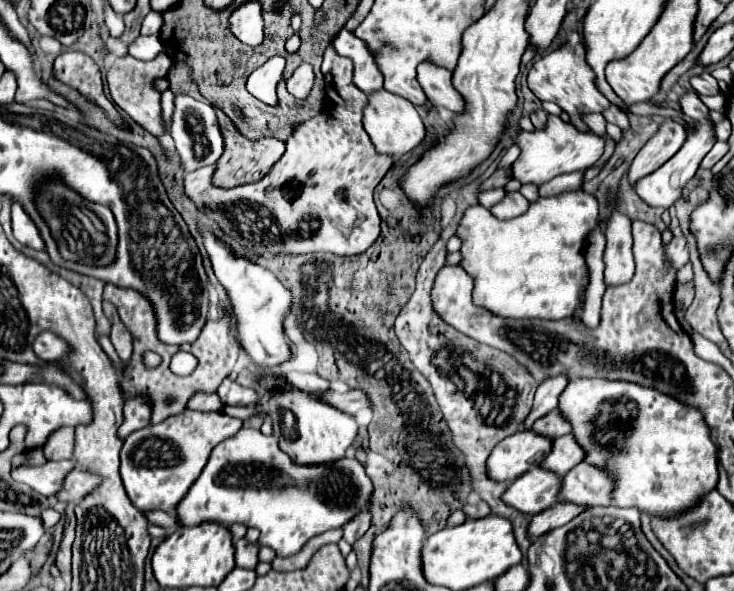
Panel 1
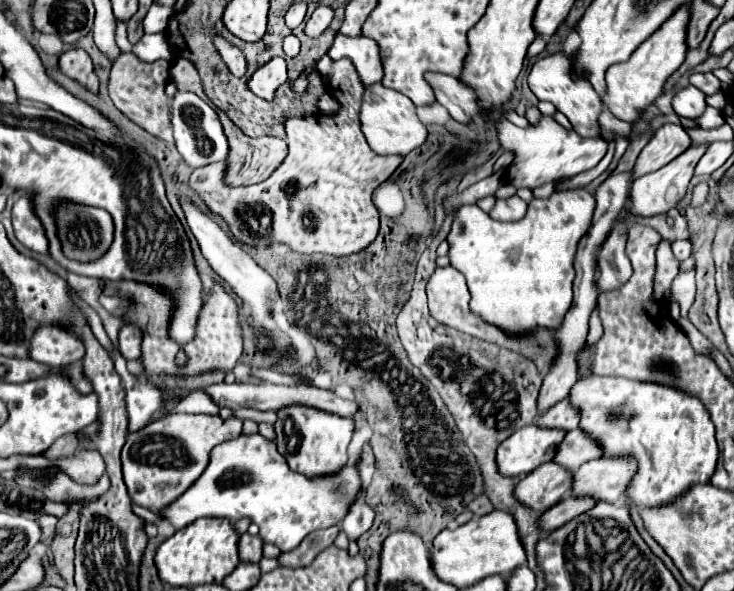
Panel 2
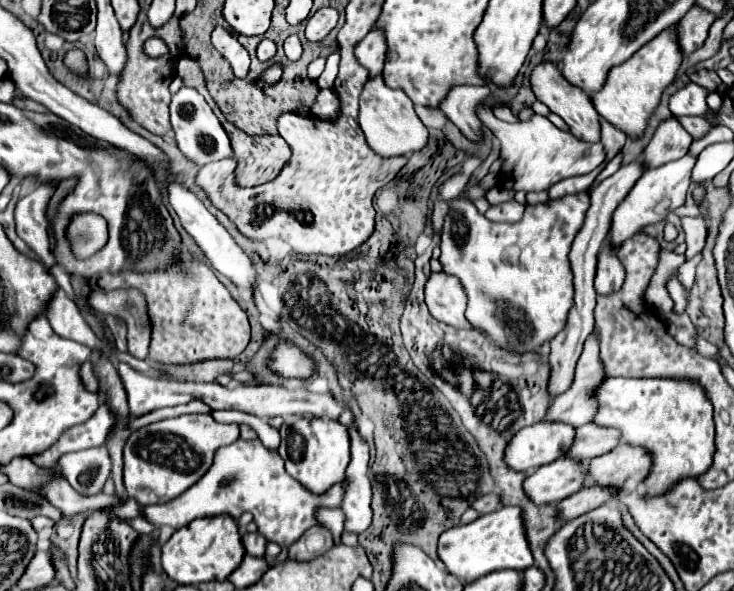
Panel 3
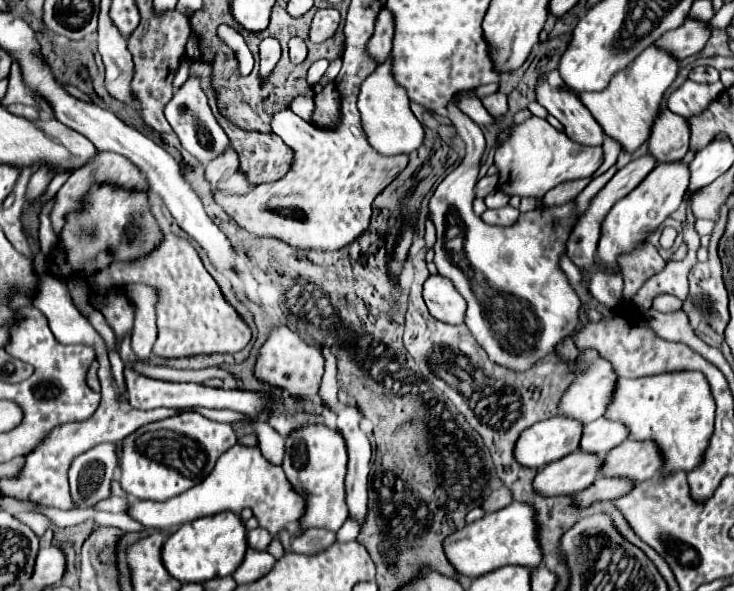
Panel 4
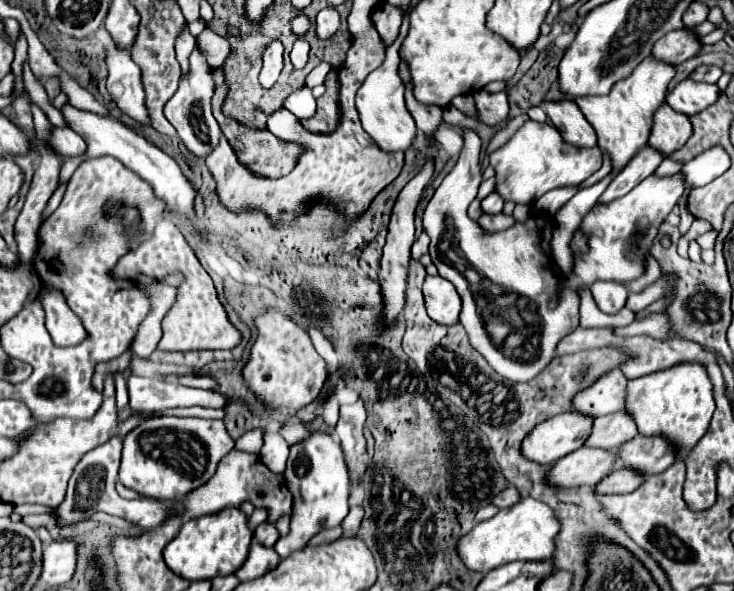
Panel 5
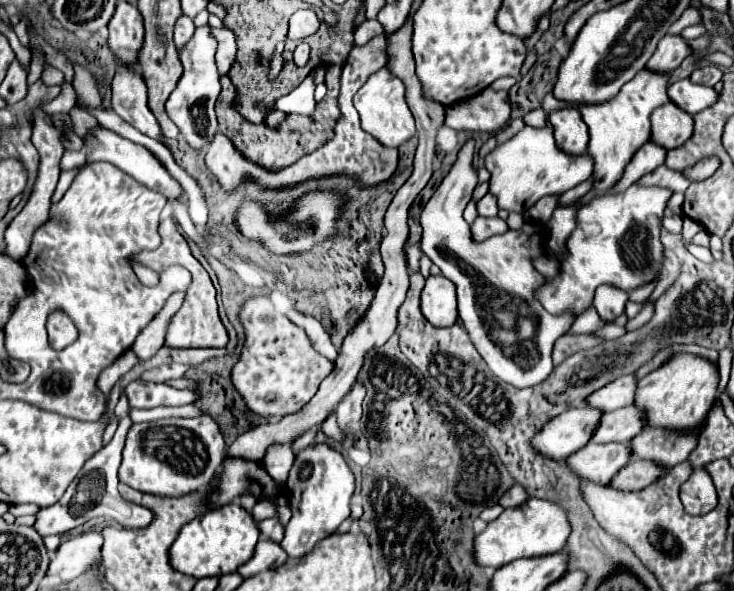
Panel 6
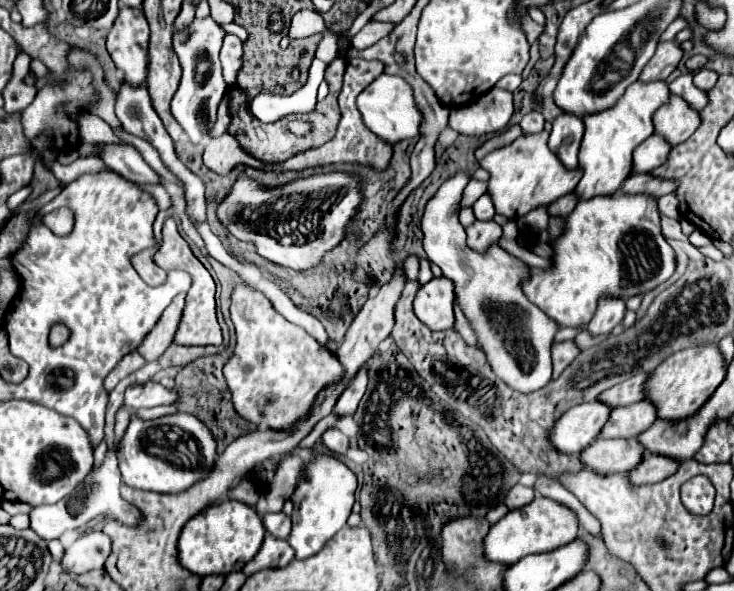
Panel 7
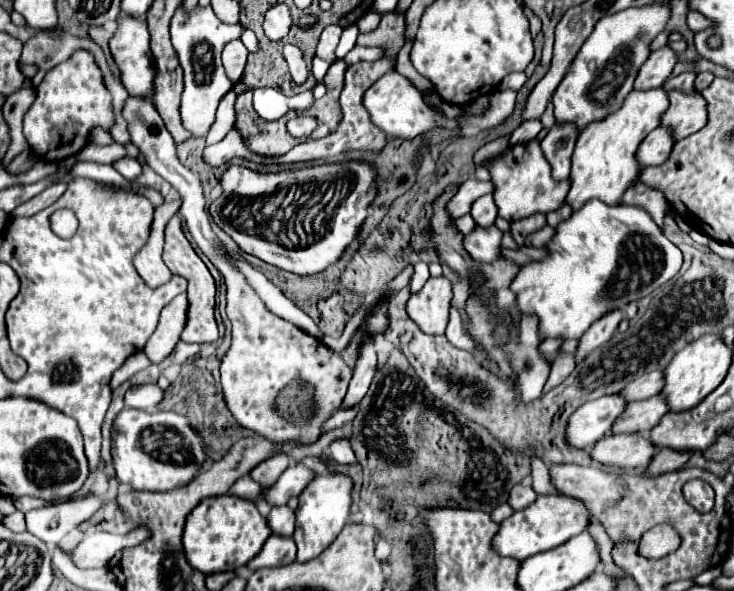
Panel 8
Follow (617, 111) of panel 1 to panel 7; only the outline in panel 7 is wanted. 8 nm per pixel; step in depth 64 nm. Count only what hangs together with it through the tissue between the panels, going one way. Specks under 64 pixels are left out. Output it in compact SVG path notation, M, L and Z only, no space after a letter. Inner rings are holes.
M570 192L570 194L566 194L566 196L562 196L560 200L554 200L554 202L550 204L550 216L568 216L568 212L570 212L578 202L580 202L580 200L578 200L578 194Z

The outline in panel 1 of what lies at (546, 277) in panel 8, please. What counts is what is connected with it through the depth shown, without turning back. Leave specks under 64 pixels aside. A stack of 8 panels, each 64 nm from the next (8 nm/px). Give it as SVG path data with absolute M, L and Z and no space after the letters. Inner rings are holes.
M688 92L680 98L680 106L682 106L682 112L684 116L688 116L690 120L694 120L692 124L692 130L688 132L686 136L686 142L682 144L682 148L666 162L662 164L656 172L648 174L646 178L642 178L640 182L636 182L634 190L636 194L650 206L662 206L662 208L670 208L680 196L682 196L682 188L684 184L696 174L702 158L708 154L708 150L714 146L716 142L716 136L714 136L714 124L710 122L710 110L698 100L698 94L696 92Z

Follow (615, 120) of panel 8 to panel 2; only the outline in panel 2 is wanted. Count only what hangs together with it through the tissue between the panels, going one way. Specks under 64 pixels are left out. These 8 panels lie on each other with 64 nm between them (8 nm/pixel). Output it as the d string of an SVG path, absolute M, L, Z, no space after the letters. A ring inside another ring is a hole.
M682 4L648 40L644 40L644 44L638 46L638 50L626 62L612 64L606 70L608 92L606 92L606 96L602 96L602 100L614 116L634 124L638 120L638 112L648 108L662 94L664 82L686 58L688 20L690 20L690 4Z

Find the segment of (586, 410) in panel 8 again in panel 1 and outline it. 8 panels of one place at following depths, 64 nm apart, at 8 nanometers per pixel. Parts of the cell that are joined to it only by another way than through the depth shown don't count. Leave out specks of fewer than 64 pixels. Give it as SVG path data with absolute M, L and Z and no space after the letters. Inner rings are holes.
M522 430L496 444L486 460L488 478L494 482L512 482L528 468L538 466L548 454L552 442L536 432Z

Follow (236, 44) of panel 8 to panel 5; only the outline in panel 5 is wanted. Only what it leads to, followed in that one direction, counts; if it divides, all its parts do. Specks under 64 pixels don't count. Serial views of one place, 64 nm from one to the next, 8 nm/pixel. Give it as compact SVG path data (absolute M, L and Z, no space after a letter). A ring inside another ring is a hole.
M205 28L197 37L197 43L207 53L206 58L209 65L213 69L222 69L222 62L224 62L224 58L230 53L230 45L226 38L219 36L209 28Z

